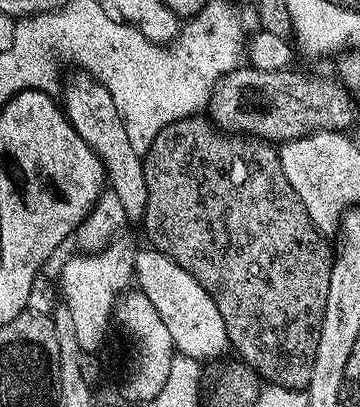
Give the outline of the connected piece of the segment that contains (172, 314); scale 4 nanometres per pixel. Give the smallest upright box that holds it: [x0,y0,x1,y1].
[131,248,231,363]

